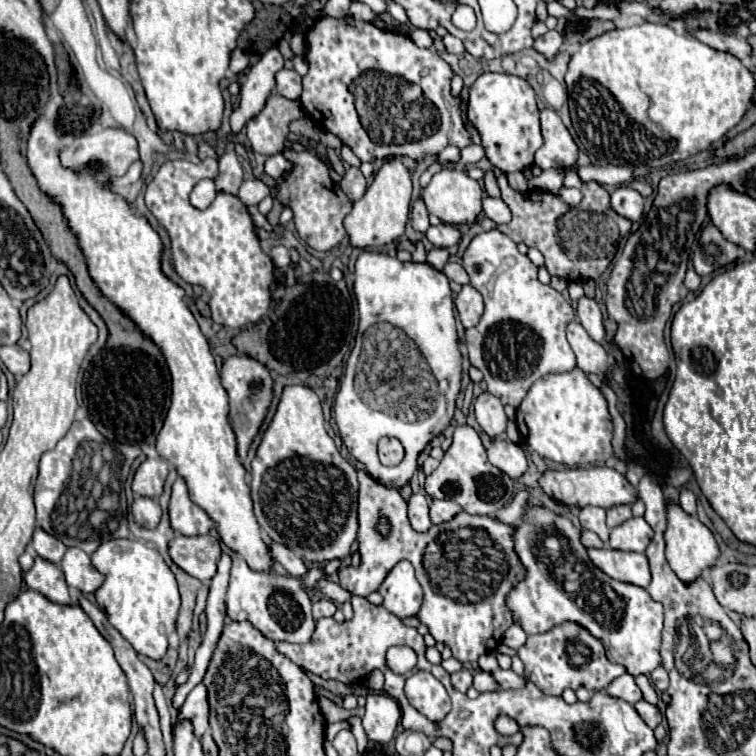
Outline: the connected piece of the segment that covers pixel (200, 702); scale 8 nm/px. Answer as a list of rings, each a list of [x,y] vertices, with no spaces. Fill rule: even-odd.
[[[200,682],[198,686],[194,686],[194,690],[188,694],[184,706],[180,708],[180,716],[192,720],[194,724],[194,734],[200,738],[208,728],[208,714],[210,714],[210,706],[208,706],[208,690],[204,686],[204,682]]]

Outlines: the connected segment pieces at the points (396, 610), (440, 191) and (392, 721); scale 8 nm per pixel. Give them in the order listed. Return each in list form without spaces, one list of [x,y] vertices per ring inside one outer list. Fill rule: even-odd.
[[[406,560],[388,572],[378,592],[384,596],[384,608],[398,618],[416,616],[422,606],[422,586],[414,576],[414,566]]]
[[[440,170],[422,190],[430,214],[442,222],[472,226],[482,212],[482,188],[464,170]]]
[[[386,694],[366,696],[366,714],[362,716],[362,726],[370,740],[388,744],[394,738],[396,724],[400,720],[400,708],[394,698]]]

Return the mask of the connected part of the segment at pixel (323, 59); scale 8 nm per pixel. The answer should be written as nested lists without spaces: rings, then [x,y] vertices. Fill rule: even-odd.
[[[352,16],[318,18],[306,32],[306,44],[308,72],[302,82],[302,108],[316,128],[330,130],[346,146],[350,146],[350,150],[362,162],[374,162],[376,158],[386,160],[390,156],[408,156],[416,162],[422,162],[426,154],[438,154],[448,144],[458,148],[472,144],[470,132],[462,120],[460,98],[452,96],[450,92],[450,80],[454,72],[434,50],[416,46],[410,36],[380,30],[374,24],[354,20]],[[366,70],[382,70],[382,74],[394,74],[394,78],[406,78],[406,82],[422,86],[422,94],[426,94],[426,98],[438,106],[438,130],[434,130],[430,138],[422,138],[422,142],[402,142],[402,146],[374,146],[374,142],[370,142],[370,134],[366,134],[366,130],[362,130],[362,122],[358,122],[354,94],[350,94],[350,82],[354,82],[358,74],[366,74]]]

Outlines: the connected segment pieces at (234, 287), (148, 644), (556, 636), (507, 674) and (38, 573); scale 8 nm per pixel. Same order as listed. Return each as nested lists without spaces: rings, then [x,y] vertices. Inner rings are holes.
[[[214,158],[200,160],[198,164],[192,164],[188,160],[168,160],[160,166],[158,174],[152,178],[152,182],[146,186],[144,202],[146,208],[156,216],[158,224],[168,232],[170,236],[170,254],[172,254],[172,266],[176,274],[188,282],[202,286],[208,294],[208,306],[212,312],[212,320],[226,326],[226,328],[244,328],[246,324],[256,324],[268,310],[270,310],[270,286],[280,282],[280,276],[276,274],[276,266],[268,254],[264,254],[260,246],[260,238],[254,232],[252,216],[248,214],[248,208],[240,202],[240,198],[220,192],[212,206],[198,212],[190,206],[190,172],[218,172],[218,162]]]
[[[120,538],[104,542],[92,554],[92,564],[106,576],[96,592],[96,600],[110,624],[138,654],[160,660],[168,650],[168,636],[176,630],[176,616],[180,610],[178,584],[162,554],[140,540]]]
[[[564,622],[546,634],[528,636],[528,642],[518,650],[518,656],[526,668],[524,676],[534,682],[544,694],[552,696],[562,696],[566,688],[578,690],[580,686],[598,692],[626,672],[624,666],[608,662],[604,646],[598,638],[594,638],[588,630],[572,622]]]
[[[496,670],[494,672],[494,678],[498,680],[498,684],[500,684],[502,690],[526,686],[526,678],[524,676],[518,676],[514,670]]]
[[[40,556],[36,558],[32,570],[24,574],[24,582],[26,582],[28,588],[46,596],[50,602],[64,604],[64,606],[74,604],[72,598],[70,598],[70,592],[68,592],[68,584],[66,584],[60,568],[52,562],[40,558]]]

